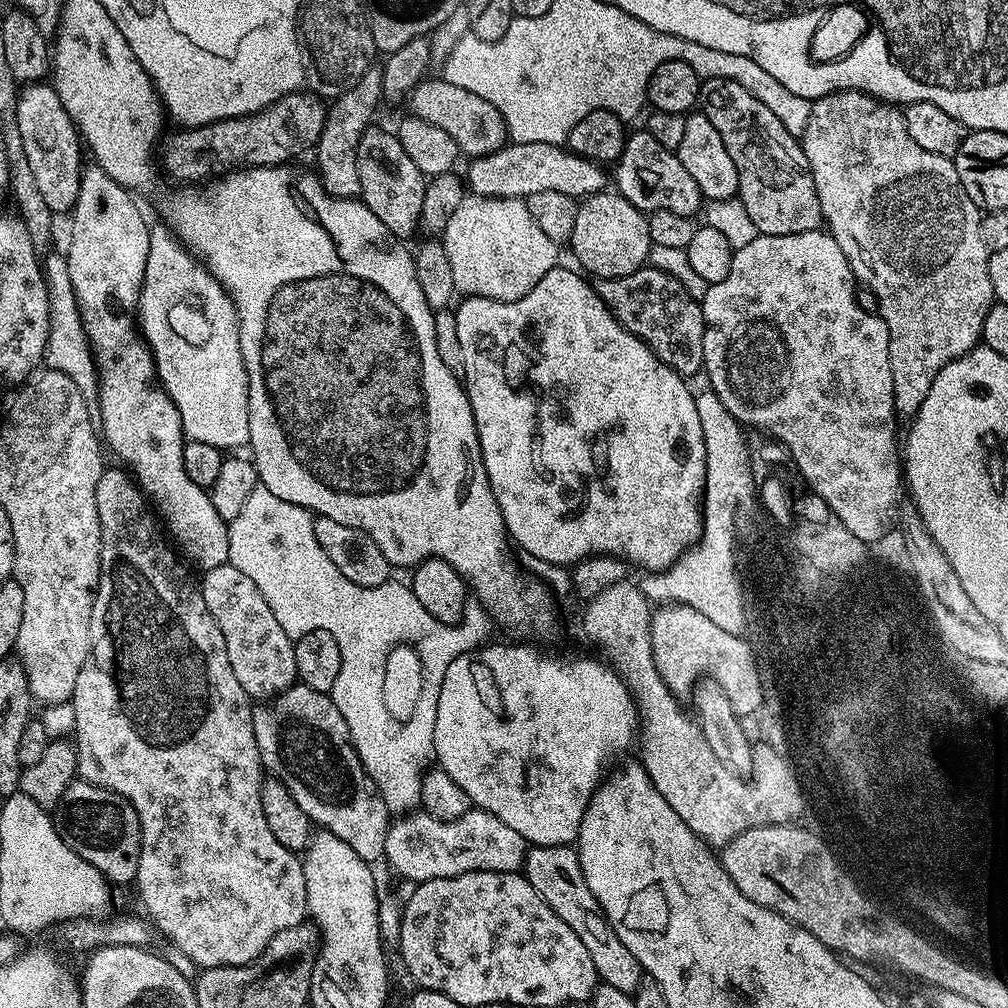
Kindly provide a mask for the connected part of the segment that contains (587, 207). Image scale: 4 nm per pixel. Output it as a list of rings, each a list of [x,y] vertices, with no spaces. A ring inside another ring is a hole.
[[[615,190],[595,192],[577,203],[574,228],[568,244],[572,248],[573,258],[581,264],[579,267],[589,277],[601,280],[634,274],[649,263],[648,255],[654,252],[647,215],[639,212]]]

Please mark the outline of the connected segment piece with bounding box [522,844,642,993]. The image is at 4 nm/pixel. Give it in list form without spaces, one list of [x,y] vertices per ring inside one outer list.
[[[563,844],[562,846],[546,846],[545,848],[529,847],[524,854],[524,867],[522,874],[542,894],[546,906],[578,934],[582,946],[590,953],[590,962],[594,962],[594,970],[597,977],[603,983],[615,986],[623,992],[635,992],[640,984],[642,969],[640,964],[622,946],[622,938],[614,934],[610,922],[605,918],[604,913],[596,906],[594,894],[590,894],[590,886],[586,886],[586,878],[582,874],[580,859],[575,847]]]

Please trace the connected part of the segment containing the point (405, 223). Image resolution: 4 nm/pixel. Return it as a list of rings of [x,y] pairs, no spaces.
[[[368,127],[362,134],[362,142],[358,142],[360,196],[364,205],[370,210],[374,210],[374,214],[378,214],[378,222],[382,222],[382,226],[386,226],[386,230],[390,230],[395,236],[408,238],[408,235],[412,231],[415,233],[418,228],[426,176],[425,173],[418,170],[418,166],[414,166],[410,154],[406,154],[406,150],[402,150],[402,142],[395,131],[387,132],[384,128],[376,127]]]

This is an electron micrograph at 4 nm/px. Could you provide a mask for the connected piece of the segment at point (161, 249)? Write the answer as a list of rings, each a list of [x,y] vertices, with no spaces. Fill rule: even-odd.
[[[167,226],[159,227],[153,227],[148,233],[150,252],[146,254],[144,285],[140,288],[138,324],[144,342],[152,352],[156,375],[178,410],[185,437],[194,442],[207,442],[221,450],[240,450],[238,448],[245,447],[250,438],[250,418],[248,376],[243,372],[236,308],[207,267],[172,235]]]

